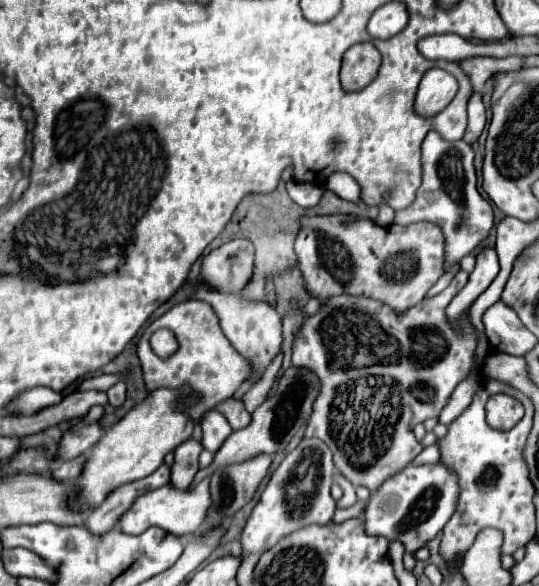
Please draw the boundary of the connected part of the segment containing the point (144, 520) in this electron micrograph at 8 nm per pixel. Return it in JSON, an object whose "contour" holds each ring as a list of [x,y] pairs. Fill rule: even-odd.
{"contour":[[[201,481],[191,491],[179,491],[171,485],[153,489],[133,501],[133,505],[119,517],[119,529],[129,535],[141,535],[149,527],[161,527],[163,531],[185,537],[195,533],[201,527],[201,521],[205,521],[205,509],[209,509],[209,481]]]}

